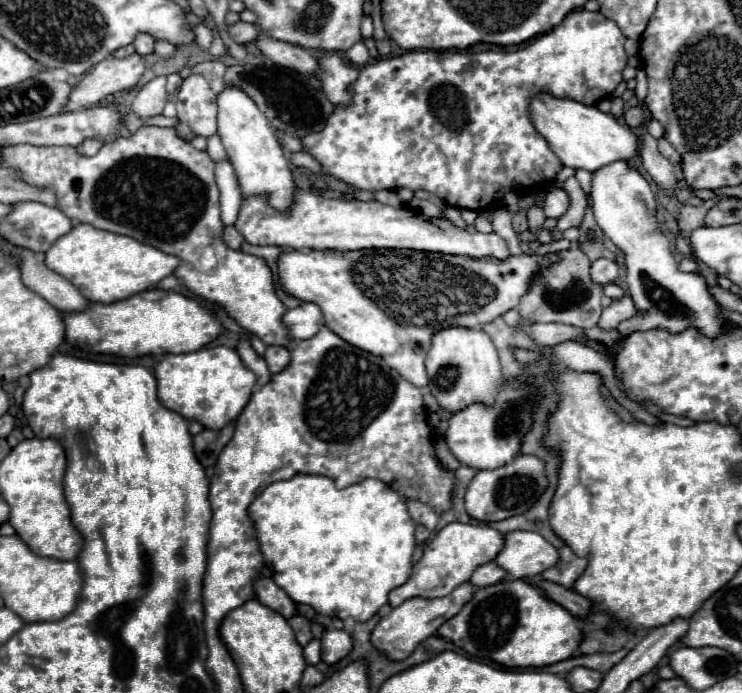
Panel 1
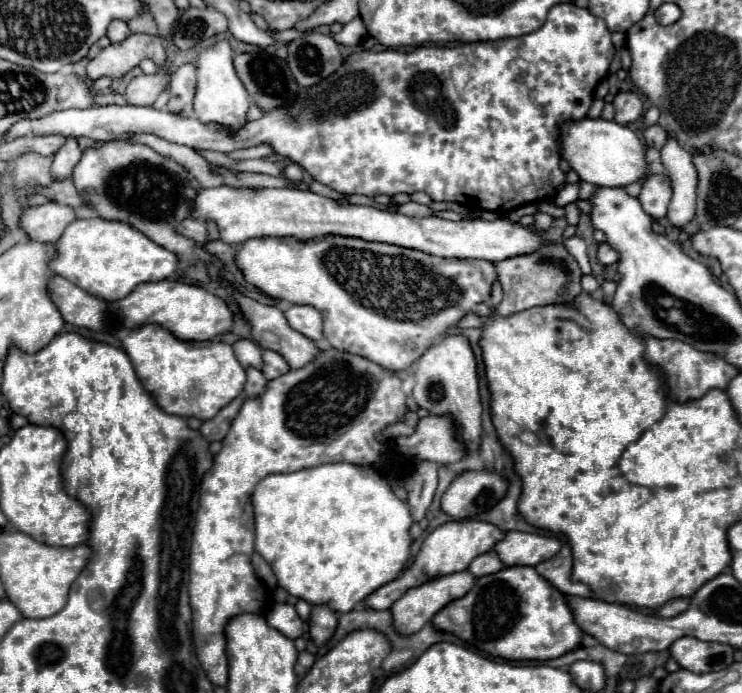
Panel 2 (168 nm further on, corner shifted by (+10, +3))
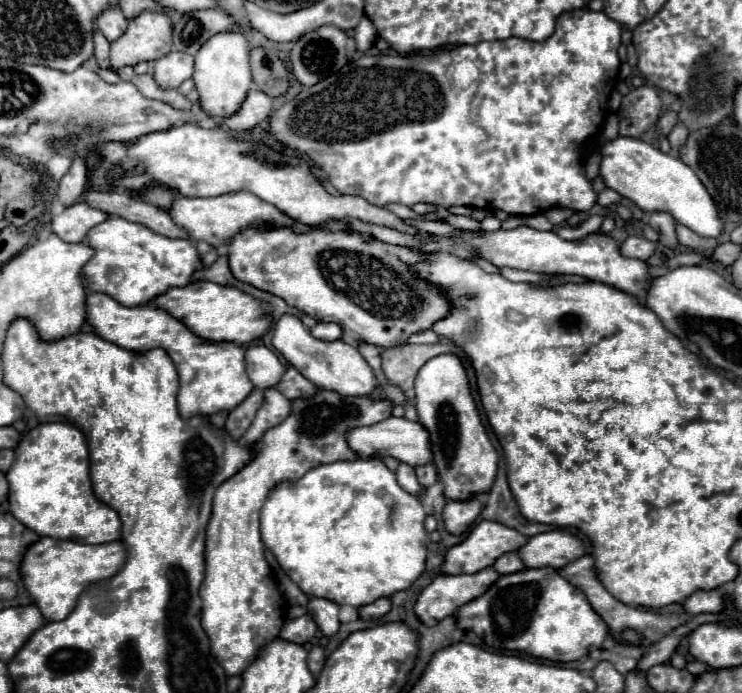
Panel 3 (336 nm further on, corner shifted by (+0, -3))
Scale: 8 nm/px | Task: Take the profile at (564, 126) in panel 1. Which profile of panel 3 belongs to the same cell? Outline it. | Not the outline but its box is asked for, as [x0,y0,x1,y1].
[600,137,724,237]

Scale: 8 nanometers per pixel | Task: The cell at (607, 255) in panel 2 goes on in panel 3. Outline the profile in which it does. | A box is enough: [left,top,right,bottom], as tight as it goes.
[620,235,658,261]

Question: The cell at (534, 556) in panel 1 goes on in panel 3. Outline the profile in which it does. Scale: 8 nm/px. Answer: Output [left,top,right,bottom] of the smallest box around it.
[518,529,586,569]

